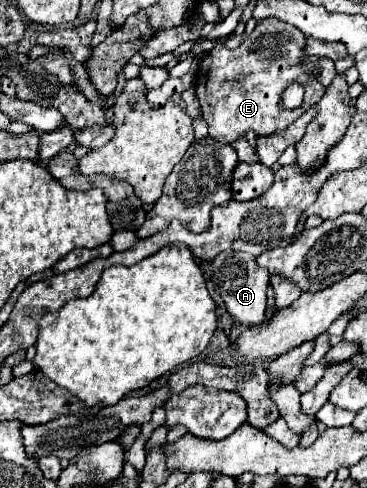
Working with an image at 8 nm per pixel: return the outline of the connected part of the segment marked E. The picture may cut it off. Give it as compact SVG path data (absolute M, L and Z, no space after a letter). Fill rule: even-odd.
M270 17L258 21L252 35L246 37L238 49L216 45L206 53L196 75L196 97L202 117L210 127L208 135L224 143L234 143L248 131L254 131L258 137L282 135L304 109L316 105L326 87L316 75L304 73L304 61L308 59L304 55L304 45L306 37L300 29ZM290 83L300 83L304 87L304 103L296 109L282 107L282 93Z

